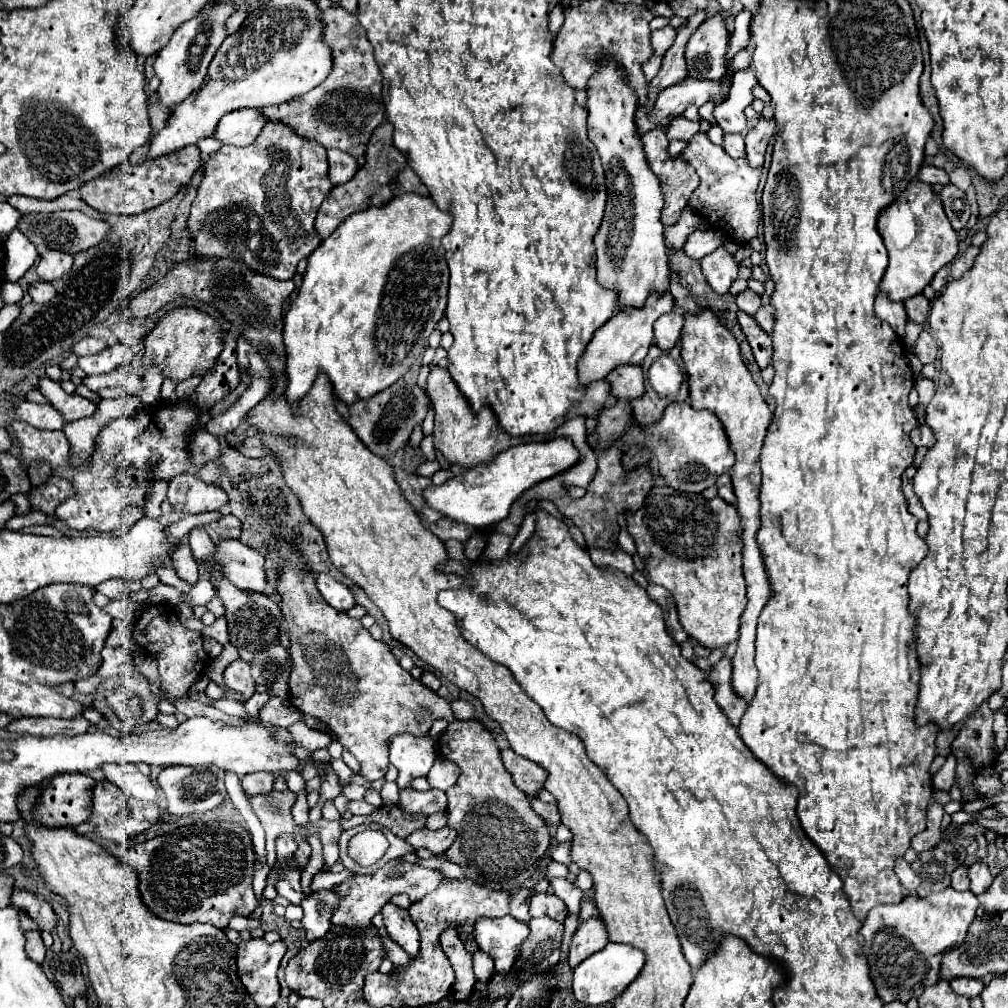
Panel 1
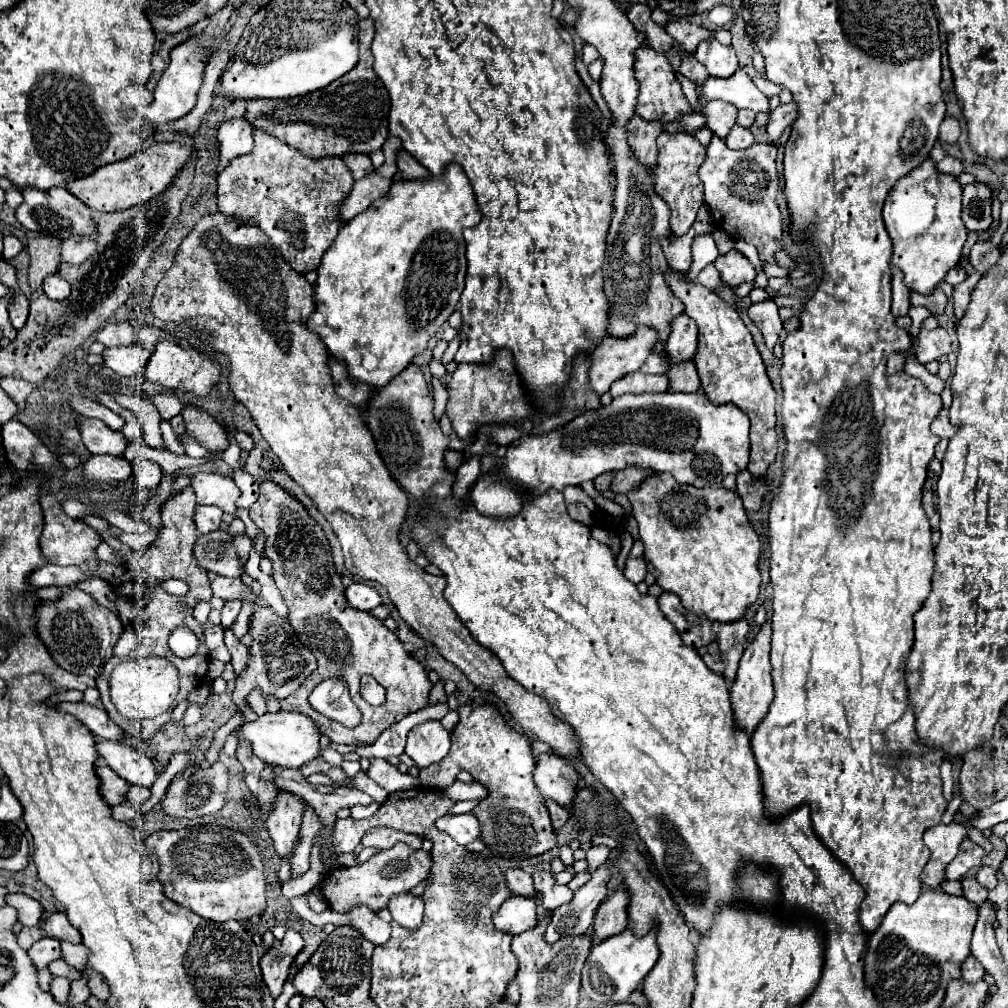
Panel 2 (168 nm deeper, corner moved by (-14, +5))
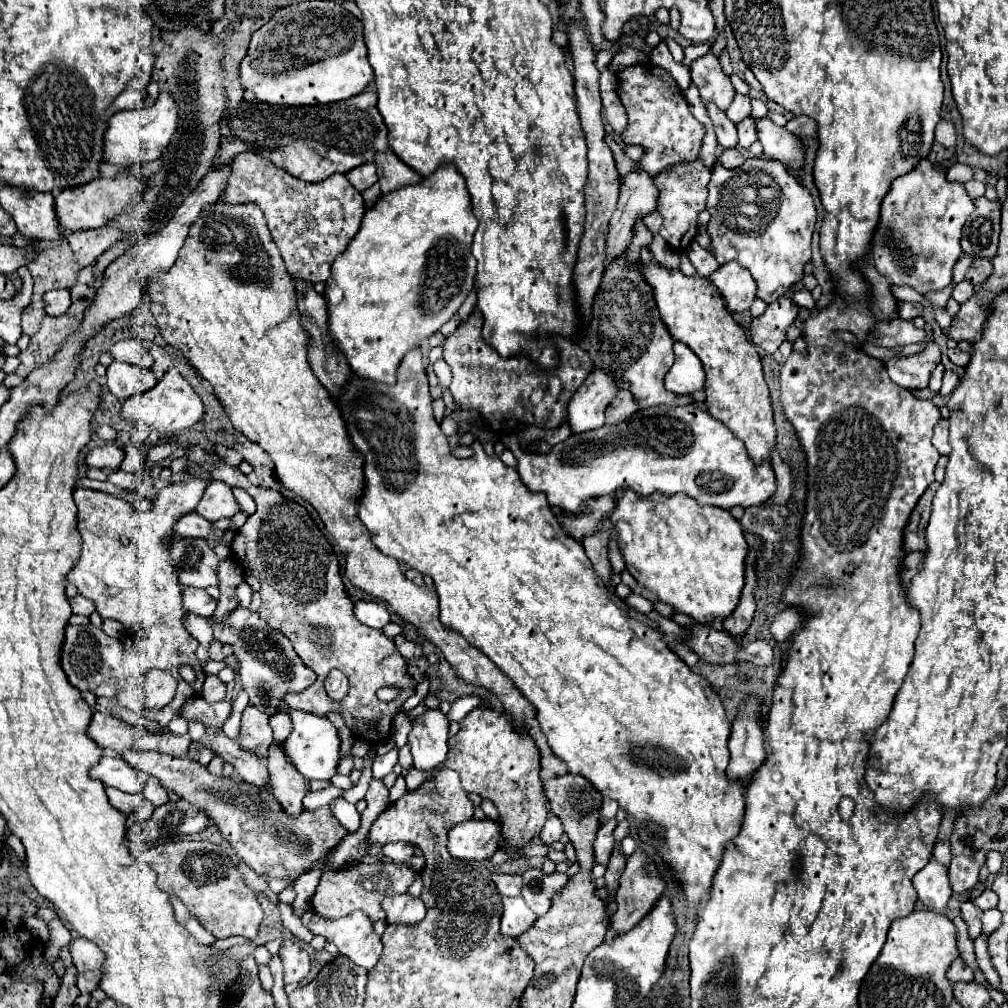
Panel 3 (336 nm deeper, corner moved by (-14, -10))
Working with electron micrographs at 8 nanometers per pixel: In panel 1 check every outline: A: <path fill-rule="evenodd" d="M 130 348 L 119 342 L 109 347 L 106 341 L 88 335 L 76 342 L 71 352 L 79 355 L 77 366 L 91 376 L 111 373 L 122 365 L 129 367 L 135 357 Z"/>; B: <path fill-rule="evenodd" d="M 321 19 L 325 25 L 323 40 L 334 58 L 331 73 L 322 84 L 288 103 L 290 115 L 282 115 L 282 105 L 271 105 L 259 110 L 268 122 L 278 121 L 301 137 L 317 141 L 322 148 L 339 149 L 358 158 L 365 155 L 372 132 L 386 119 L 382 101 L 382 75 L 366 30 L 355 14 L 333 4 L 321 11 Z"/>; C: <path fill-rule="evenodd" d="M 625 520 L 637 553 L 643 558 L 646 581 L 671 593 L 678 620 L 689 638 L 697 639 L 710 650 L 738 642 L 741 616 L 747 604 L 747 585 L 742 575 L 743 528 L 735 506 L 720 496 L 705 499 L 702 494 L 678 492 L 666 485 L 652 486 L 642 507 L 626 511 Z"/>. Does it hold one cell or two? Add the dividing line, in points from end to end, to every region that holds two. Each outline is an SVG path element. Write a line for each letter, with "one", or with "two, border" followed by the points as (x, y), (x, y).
A: two, border (108, 347), (94, 354), (79, 356)
B: one
C: one

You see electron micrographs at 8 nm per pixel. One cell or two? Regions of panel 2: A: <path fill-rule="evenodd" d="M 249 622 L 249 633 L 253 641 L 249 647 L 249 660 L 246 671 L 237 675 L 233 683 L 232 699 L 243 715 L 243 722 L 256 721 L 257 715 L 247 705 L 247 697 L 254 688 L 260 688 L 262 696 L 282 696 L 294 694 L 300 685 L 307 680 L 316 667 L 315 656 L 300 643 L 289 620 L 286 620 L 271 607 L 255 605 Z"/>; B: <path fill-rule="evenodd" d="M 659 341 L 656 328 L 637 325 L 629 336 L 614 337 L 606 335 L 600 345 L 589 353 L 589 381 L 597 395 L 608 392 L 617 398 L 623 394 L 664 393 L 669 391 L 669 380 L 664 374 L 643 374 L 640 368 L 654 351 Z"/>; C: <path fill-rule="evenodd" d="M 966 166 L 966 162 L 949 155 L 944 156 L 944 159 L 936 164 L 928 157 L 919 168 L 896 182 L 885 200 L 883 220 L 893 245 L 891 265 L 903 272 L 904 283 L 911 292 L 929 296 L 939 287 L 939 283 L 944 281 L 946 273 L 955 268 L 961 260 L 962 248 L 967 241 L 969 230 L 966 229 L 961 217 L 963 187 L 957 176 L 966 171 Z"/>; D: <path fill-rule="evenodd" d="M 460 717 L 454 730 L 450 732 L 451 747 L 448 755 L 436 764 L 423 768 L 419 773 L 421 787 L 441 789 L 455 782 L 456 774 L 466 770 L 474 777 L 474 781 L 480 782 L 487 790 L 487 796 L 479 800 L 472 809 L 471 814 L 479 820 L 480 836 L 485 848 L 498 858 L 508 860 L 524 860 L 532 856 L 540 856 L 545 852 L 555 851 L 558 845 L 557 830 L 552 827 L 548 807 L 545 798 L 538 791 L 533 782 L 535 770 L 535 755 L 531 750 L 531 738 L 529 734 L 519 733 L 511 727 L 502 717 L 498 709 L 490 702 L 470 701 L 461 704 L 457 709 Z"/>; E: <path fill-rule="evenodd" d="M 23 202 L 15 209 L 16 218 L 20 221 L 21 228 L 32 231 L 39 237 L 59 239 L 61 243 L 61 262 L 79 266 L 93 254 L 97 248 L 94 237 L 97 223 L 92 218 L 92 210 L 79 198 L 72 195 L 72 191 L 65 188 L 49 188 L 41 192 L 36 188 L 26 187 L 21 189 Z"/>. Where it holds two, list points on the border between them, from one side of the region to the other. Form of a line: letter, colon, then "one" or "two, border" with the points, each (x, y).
A: one
B: two, border (639, 371), (631, 371), (626, 375), (622, 375), (610, 386), (609, 390)
C: two, border (935, 164), (935, 167), (942, 173), (949, 173), (956, 177)
D: one
E: two, border (93, 236), (74, 234), (60, 242)

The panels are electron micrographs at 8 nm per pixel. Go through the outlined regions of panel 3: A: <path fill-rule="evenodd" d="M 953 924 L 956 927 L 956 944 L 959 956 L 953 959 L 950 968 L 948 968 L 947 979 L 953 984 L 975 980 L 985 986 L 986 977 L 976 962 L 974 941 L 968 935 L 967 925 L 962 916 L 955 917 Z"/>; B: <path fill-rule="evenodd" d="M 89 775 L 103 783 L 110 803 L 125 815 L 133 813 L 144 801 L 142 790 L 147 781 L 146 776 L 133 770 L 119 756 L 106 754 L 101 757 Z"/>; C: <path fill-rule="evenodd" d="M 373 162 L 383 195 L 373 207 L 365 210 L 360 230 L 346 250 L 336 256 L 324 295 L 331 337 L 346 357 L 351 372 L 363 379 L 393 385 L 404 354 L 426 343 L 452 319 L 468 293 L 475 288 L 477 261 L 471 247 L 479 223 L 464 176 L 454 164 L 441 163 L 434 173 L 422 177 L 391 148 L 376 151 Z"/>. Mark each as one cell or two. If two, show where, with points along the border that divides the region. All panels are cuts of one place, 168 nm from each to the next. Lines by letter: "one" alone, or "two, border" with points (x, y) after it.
A: two, border (959, 955), (973, 971), (974, 979)
B: two, border (105, 786), (112, 786), (126, 792), (141, 793)
C: two, border (423, 178), (415, 184), (399, 186), (383, 194)

